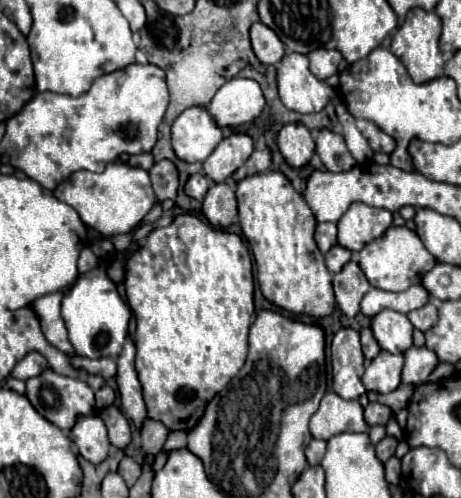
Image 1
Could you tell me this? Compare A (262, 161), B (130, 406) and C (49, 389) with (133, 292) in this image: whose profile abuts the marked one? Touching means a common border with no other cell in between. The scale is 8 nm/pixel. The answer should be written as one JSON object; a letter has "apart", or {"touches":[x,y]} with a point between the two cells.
{"A":"apart","B":{"touches":[138,379]},"C":"apart"}

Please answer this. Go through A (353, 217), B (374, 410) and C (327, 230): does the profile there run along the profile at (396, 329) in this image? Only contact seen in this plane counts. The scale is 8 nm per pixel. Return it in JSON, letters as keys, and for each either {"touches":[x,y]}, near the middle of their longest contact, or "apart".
{"A":"apart","B":"apart","C":"apart"}

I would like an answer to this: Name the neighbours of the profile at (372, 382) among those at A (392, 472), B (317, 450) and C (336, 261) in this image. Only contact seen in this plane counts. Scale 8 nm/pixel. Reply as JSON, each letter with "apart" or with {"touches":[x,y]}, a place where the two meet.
{"A":"apart","B":"apart","C":"apart"}

